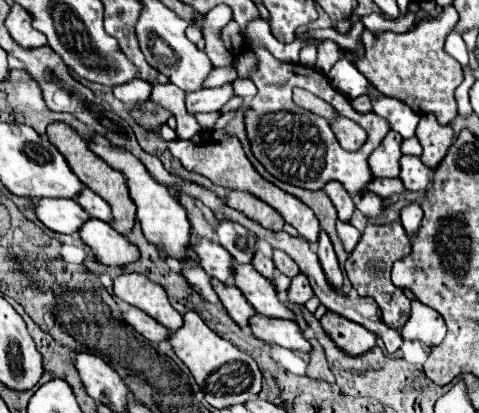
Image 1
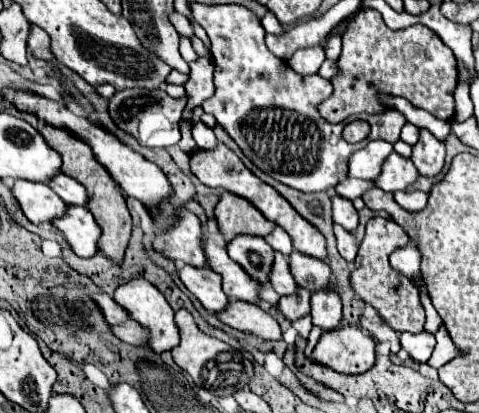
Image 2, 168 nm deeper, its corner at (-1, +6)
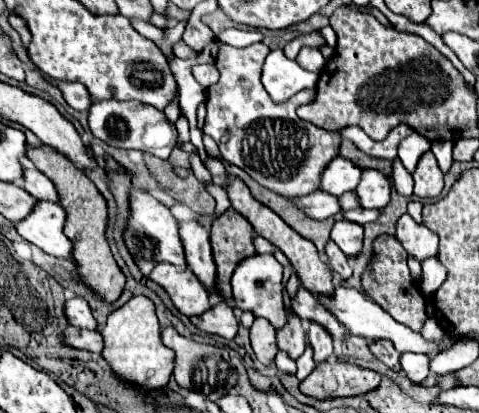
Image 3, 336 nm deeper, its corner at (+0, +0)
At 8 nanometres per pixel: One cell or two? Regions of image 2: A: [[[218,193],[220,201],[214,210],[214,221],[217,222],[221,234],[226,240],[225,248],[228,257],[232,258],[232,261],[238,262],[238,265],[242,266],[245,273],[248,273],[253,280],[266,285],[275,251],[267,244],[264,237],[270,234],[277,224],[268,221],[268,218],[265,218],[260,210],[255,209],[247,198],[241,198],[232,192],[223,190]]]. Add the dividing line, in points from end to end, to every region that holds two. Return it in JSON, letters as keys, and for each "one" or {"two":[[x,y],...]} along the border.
{"A":{"two":[[263,238],[252,233],[238,233],[226,242]]}}

